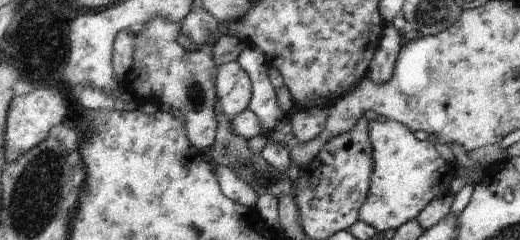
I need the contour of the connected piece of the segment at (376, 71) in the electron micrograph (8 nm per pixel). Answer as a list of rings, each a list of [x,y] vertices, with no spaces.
[[[392,23],[386,24],[368,67],[367,75],[372,82],[384,84],[392,78],[402,42],[402,31],[396,29]]]

